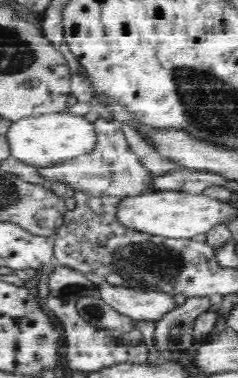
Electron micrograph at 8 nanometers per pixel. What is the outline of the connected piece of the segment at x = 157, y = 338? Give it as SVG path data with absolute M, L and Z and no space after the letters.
M192 295L177 310L171 311L155 323L154 349L162 351L184 351L191 347L198 337L192 333L192 321L198 313L210 307L210 297Z

